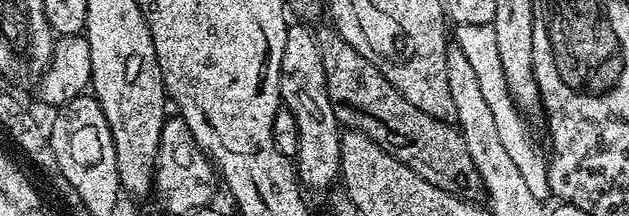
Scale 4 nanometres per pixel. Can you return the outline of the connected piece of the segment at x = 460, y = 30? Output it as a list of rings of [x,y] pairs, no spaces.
[[[491,23],[486,25],[459,25],[455,28],[456,39],[454,37],[455,46],[462,49],[462,53],[466,57],[466,61],[470,61],[471,68],[474,69],[475,76],[478,77],[478,85],[482,89],[482,97],[486,97],[486,105],[490,105],[490,113],[494,113],[494,125],[498,125],[498,134],[502,136],[502,145],[506,149],[506,153],[510,153],[510,158],[514,160],[514,165],[518,165],[518,173],[522,173],[522,178],[526,180],[526,185],[530,189],[530,193],[534,193],[534,197],[547,200],[552,195],[550,189],[550,181],[548,180],[548,160],[539,151],[532,147],[532,135],[528,132],[525,116],[514,105],[514,101],[510,97],[510,89],[506,89],[506,73],[502,73],[501,59],[498,58],[498,44],[494,37],[494,29]]]

